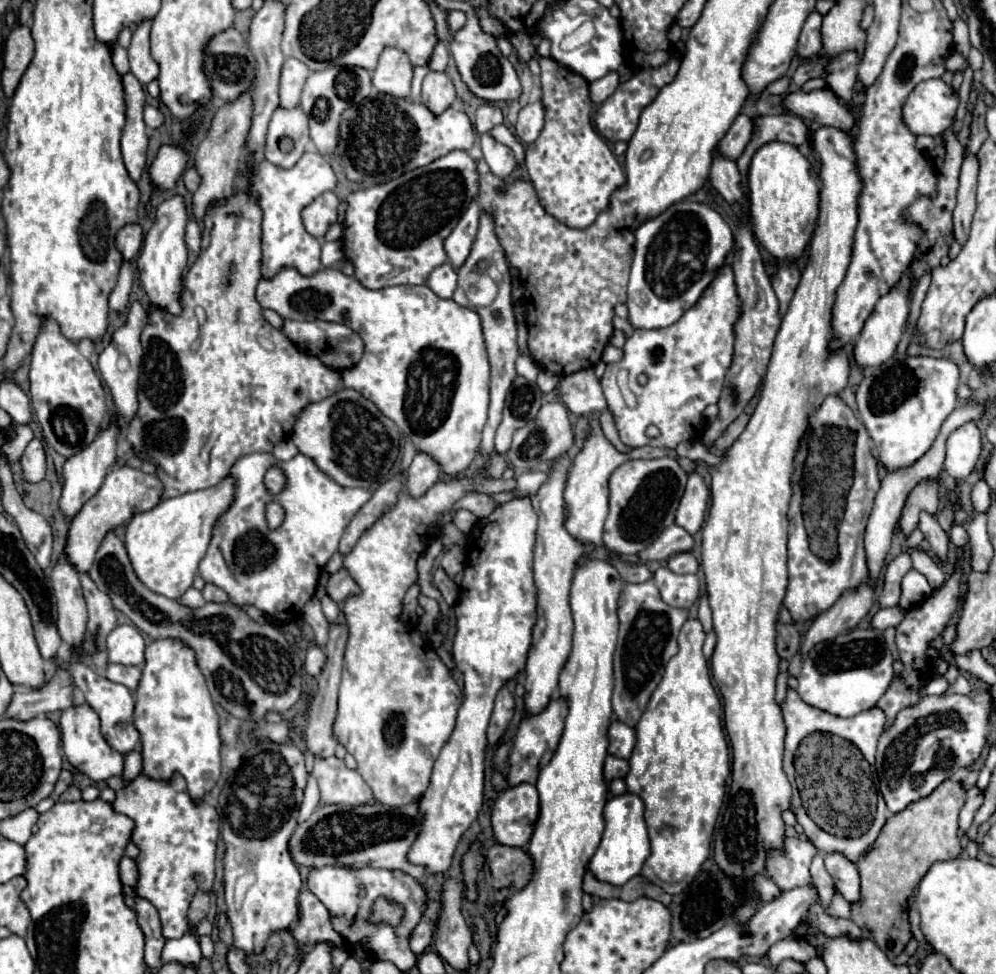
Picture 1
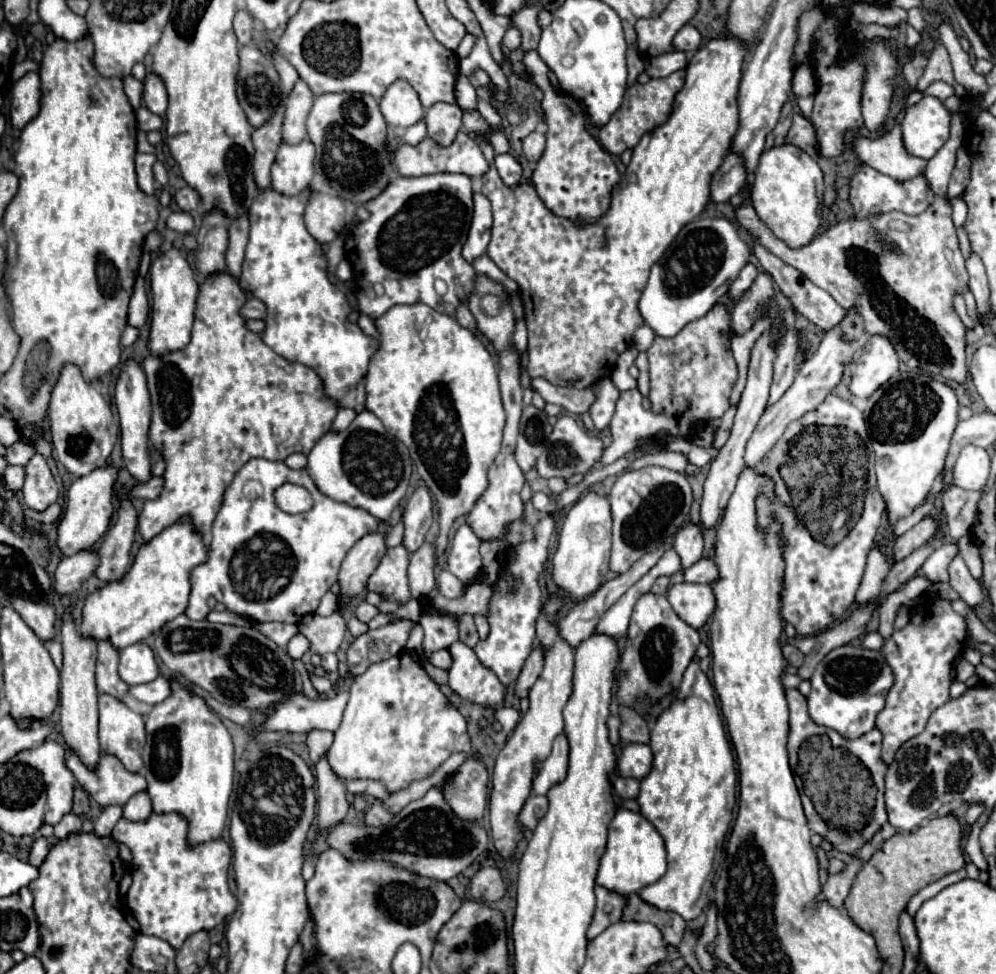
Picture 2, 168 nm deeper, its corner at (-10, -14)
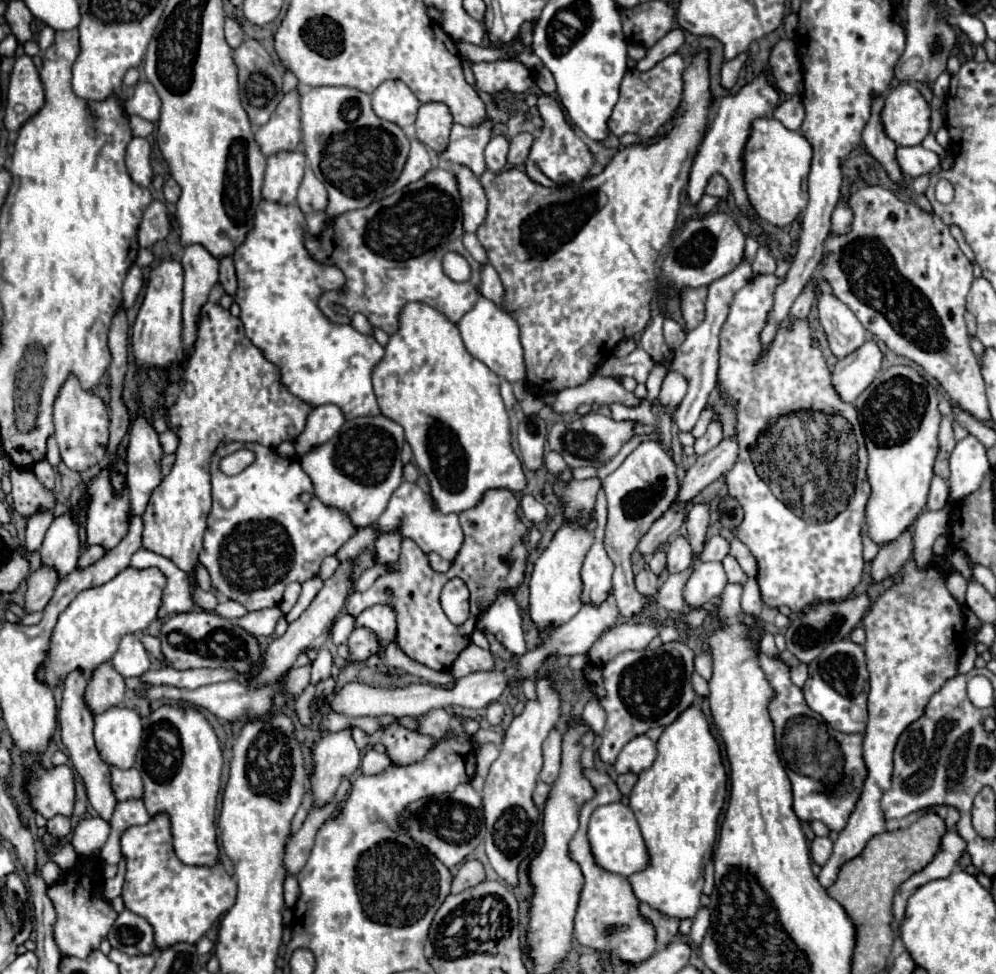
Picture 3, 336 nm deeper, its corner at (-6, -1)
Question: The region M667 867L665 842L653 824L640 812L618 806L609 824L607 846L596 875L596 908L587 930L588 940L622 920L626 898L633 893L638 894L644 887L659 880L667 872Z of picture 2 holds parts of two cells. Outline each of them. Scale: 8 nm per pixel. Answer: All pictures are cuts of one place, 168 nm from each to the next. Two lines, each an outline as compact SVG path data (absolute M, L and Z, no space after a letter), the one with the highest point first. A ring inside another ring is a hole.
M618 806L609 824L607 846L599 862L596 885L628 898L659 880L667 872L667 867L665 842L653 824L640 812Z
M599 885L595 886L595 894L596 908L589 930L587 930L588 940L594 939L607 927L622 920L622 912L626 903L625 897Z

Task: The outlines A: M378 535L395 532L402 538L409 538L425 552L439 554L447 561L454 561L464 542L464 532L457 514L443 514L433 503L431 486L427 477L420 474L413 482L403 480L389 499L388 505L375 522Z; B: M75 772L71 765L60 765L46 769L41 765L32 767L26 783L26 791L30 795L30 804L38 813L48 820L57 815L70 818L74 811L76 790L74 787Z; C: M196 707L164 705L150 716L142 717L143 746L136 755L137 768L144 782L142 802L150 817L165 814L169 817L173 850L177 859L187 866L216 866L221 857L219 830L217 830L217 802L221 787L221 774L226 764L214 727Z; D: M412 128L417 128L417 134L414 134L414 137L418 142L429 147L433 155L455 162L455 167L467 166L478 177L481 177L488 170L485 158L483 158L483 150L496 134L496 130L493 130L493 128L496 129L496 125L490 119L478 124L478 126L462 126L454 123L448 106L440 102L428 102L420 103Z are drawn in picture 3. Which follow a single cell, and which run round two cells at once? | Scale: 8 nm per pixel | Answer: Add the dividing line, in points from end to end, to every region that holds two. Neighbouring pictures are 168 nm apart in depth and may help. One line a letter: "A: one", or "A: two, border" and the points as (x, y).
A: one
B: one
C: one
D: two, border (454, 123), (449, 131), (448, 144), (438, 155)

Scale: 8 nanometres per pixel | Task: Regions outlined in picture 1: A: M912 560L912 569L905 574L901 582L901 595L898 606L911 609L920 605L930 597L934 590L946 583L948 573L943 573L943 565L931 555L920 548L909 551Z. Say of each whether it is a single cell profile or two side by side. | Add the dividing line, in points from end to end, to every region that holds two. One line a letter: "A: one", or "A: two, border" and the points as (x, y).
A: two, border (912, 568), (914, 567), (926, 579), (933, 590)

